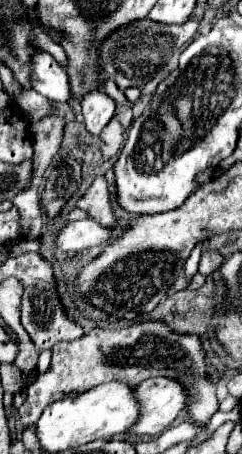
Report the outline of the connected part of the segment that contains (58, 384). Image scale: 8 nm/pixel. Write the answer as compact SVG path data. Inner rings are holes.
M143 320L135 322L129 328L93 328L85 336L73 342L57 342L53 346L53 358L47 372L39 372L27 386L25 386L25 402L19 408L21 422L37 422L41 410L63 398L67 394L85 392L97 384L119 380L129 386L137 386L145 378L151 376L171 376L179 378L189 388L189 402L187 412L193 422L205 424L213 412L217 412L217 398L215 398L215 384L207 380L205 362L201 354L201 342L195 334L177 334L173 332L163 320Z

